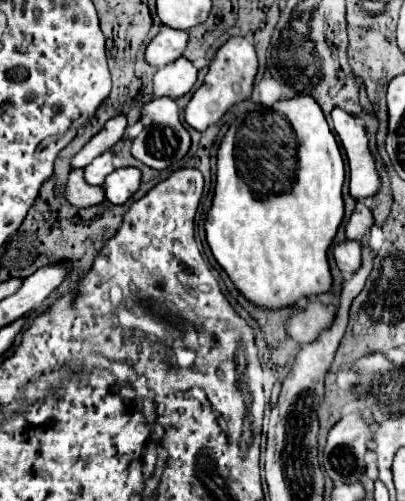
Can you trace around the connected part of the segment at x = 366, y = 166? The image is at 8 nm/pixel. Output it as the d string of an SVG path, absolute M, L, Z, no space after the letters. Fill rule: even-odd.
M341 108L331 112L333 128L341 138L349 160L349 192L355 200L363 200L375 196L381 188L381 176L375 166L375 158L369 150L369 138L365 128L357 122L357 118L349 116Z

